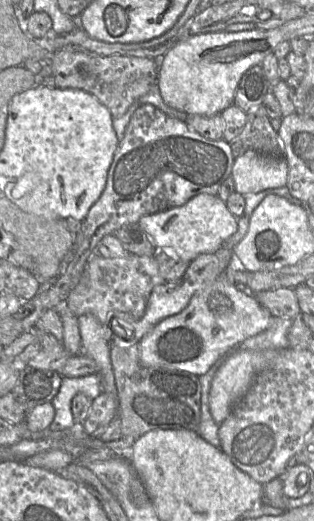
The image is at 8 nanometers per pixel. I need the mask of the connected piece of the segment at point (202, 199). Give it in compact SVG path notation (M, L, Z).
M201 193L185 204L140 218L138 225L156 248L169 250L183 261L191 262L201 254L214 253L238 228L237 218L217 195Z

